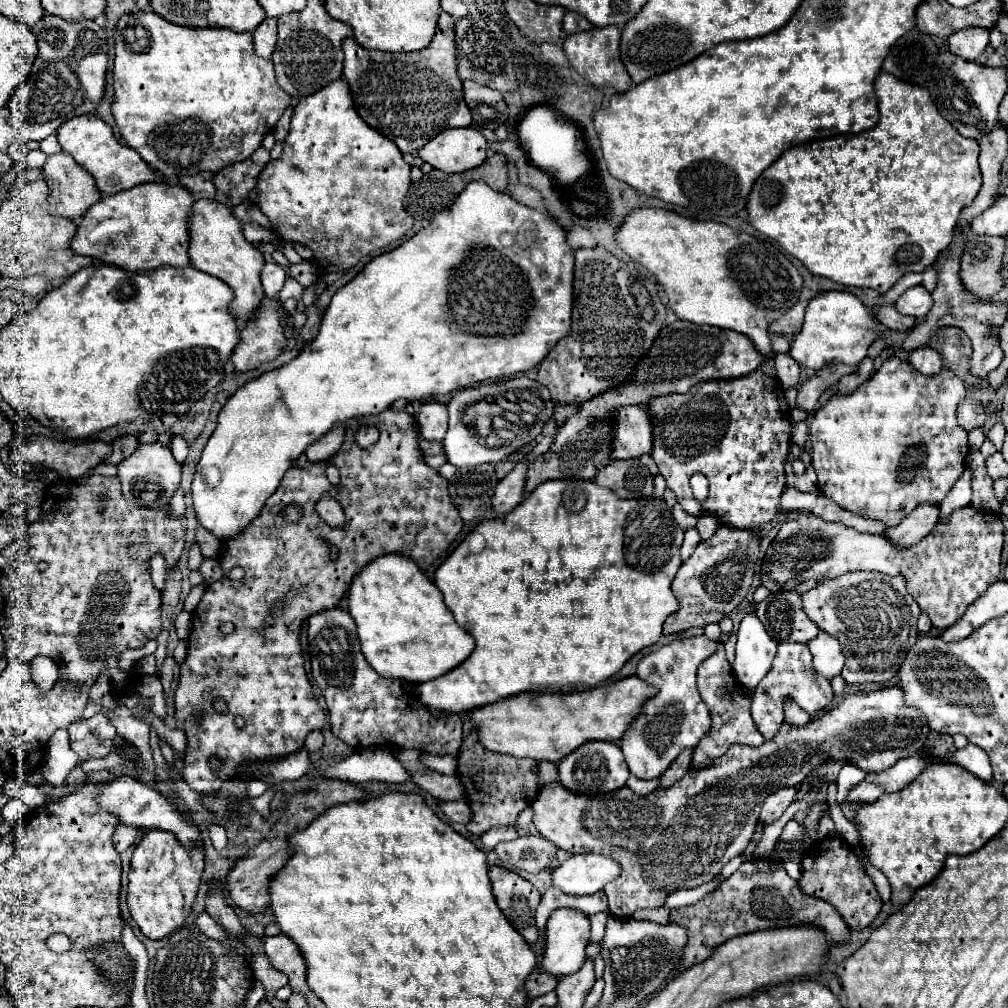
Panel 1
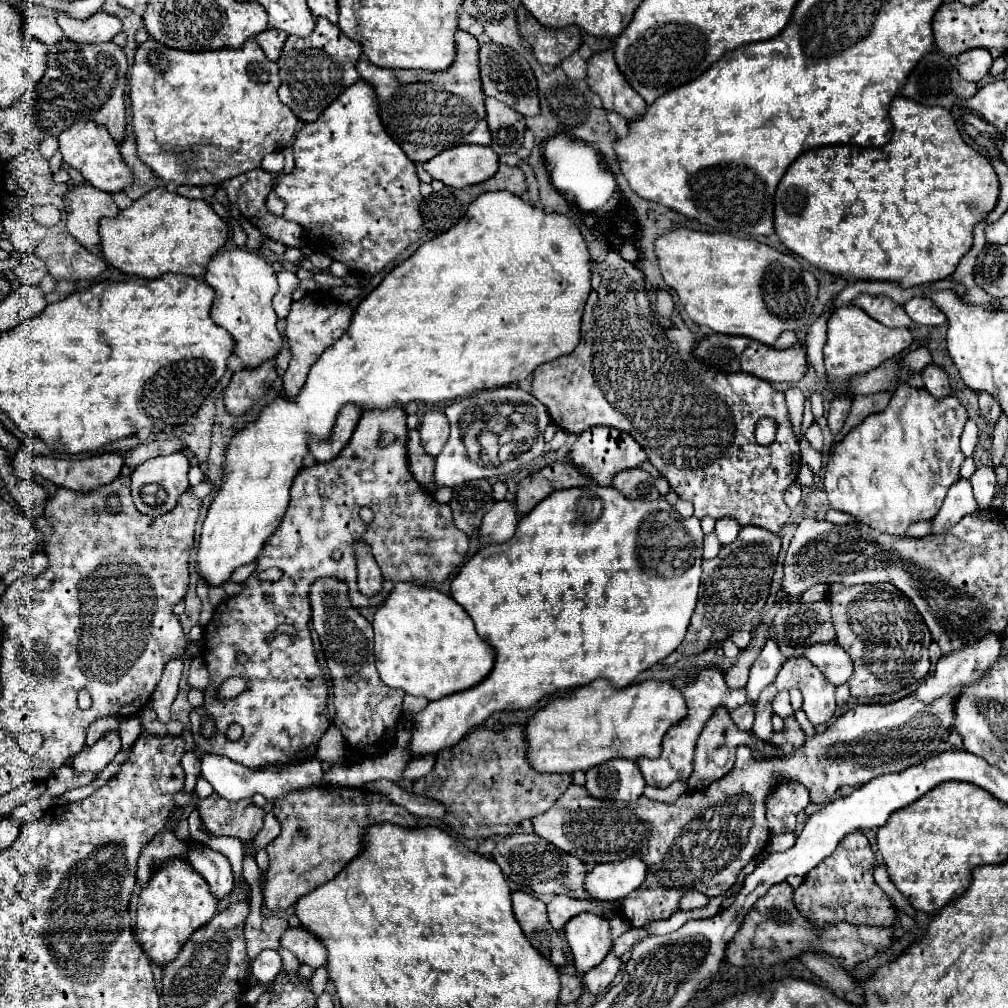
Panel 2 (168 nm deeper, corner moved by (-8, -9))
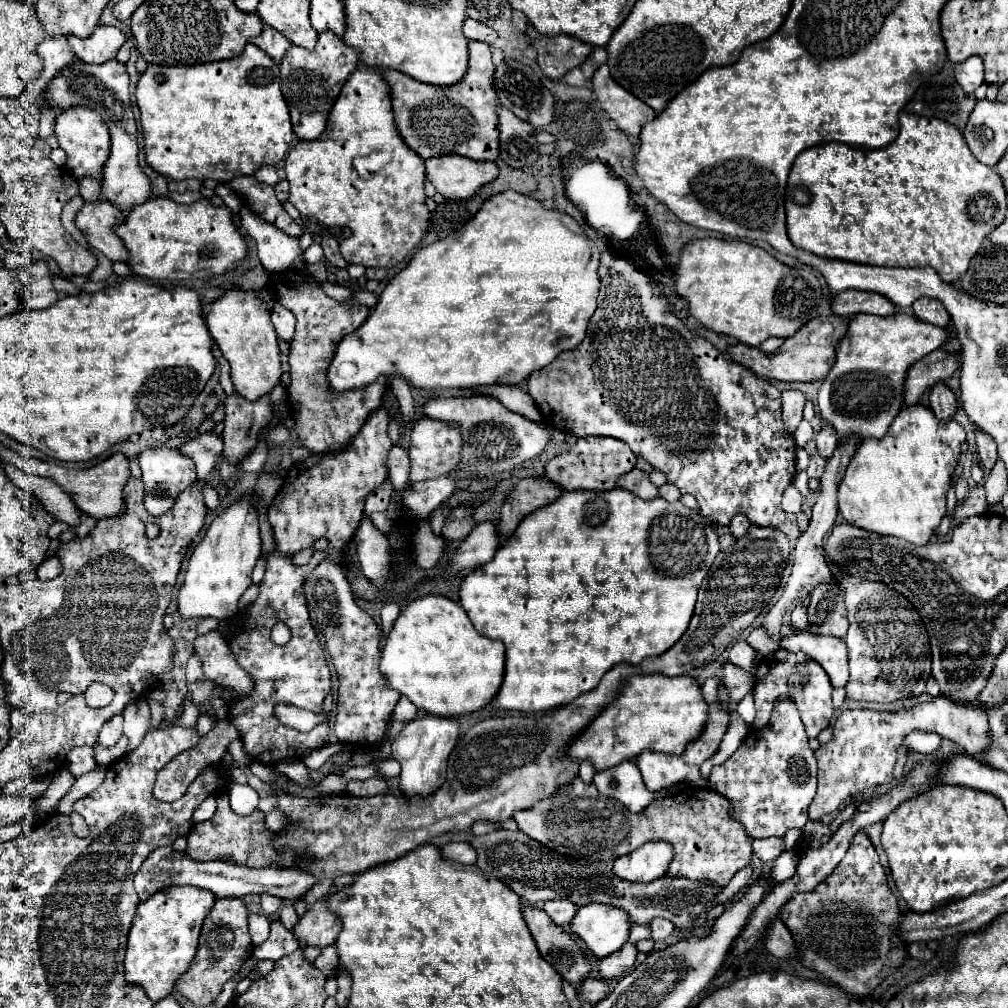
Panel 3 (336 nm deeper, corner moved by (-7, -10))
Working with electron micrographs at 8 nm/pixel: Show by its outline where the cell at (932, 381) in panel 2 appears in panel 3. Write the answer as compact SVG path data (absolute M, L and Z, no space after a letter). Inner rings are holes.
M935 384L929 394L929 408L937 420L951 420L957 410L957 398L945 384Z

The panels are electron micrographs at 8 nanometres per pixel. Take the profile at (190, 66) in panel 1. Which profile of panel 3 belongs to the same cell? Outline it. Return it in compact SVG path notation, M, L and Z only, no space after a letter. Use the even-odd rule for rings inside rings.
M247 44L243 54L231 60L199 66L157 66L149 64L137 84L137 106L145 134L147 164L171 180L217 180L229 182L237 176L253 176L261 166L275 166L285 158L293 142L289 108L281 92L279 66L255 44Z

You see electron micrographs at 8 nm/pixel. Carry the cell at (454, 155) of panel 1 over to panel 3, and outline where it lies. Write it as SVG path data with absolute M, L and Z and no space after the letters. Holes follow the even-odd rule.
M455 154L425 160L427 178L447 200L467 200L499 174L495 162L475 162Z

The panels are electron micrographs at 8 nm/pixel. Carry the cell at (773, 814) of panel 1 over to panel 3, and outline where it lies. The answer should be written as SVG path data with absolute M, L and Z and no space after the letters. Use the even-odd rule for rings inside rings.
M781 700L763 730L749 732L745 742L725 764L713 766L709 776L709 788L729 800L731 816L743 824L745 832L751 838L783 838L787 830L803 828L807 824L807 808L813 802L817 790L817 760L809 746L809 738L805 734L797 706L791 700Z

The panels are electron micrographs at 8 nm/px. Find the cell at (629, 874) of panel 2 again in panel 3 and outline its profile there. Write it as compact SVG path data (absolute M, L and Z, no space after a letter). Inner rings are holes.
M655 840L639 846L631 854L625 854L615 860L615 874L629 882L651 882L665 876L675 850L669 842Z

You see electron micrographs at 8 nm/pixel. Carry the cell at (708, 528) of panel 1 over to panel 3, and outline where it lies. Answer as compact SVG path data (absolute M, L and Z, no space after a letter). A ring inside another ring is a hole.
M737 514L737 516L731 520L731 524L729 524L729 532L731 532L735 538L741 538L741 536L747 532L749 526L751 526L749 518L743 516L743 514Z

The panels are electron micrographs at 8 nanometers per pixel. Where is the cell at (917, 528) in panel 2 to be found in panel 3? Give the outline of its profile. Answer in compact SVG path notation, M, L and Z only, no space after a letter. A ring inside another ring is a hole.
M973 486L967 494L967 498L963 502L959 502L953 510L951 516L941 520L941 526L937 530L935 536L945 536L949 532L949 528L959 526L963 520L971 518L971 516L979 516L987 512L987 500L985 500L985 488L983 486Z

